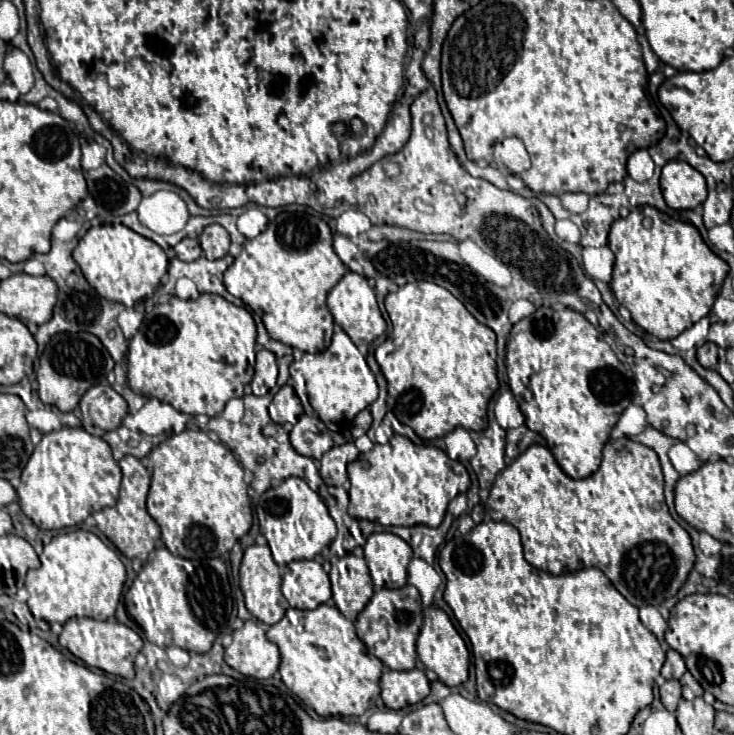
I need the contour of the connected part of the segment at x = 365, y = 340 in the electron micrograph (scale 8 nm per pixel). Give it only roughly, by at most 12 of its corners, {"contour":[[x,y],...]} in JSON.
{"contour":[[349,271],[327,295],[355,345],[387,329],[367,279]]}

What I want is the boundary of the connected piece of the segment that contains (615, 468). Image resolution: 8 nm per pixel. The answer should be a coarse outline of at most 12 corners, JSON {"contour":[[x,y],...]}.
{"contour":[[531,445],[485,503],[551,575],[599,567],[635,607],[695,563],[649,447],[567,477]]}

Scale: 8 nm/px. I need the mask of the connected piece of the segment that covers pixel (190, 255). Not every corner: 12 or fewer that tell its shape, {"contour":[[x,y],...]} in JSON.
{"contour":[[183,239],[175,245],[181,261],[201,257],[197,239]]}

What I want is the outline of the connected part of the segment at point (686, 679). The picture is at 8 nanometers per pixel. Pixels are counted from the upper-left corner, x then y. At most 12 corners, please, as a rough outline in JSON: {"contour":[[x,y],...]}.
{"contour":[[689,671],[681,677],[683,697],[703,695],[703,687]]}

